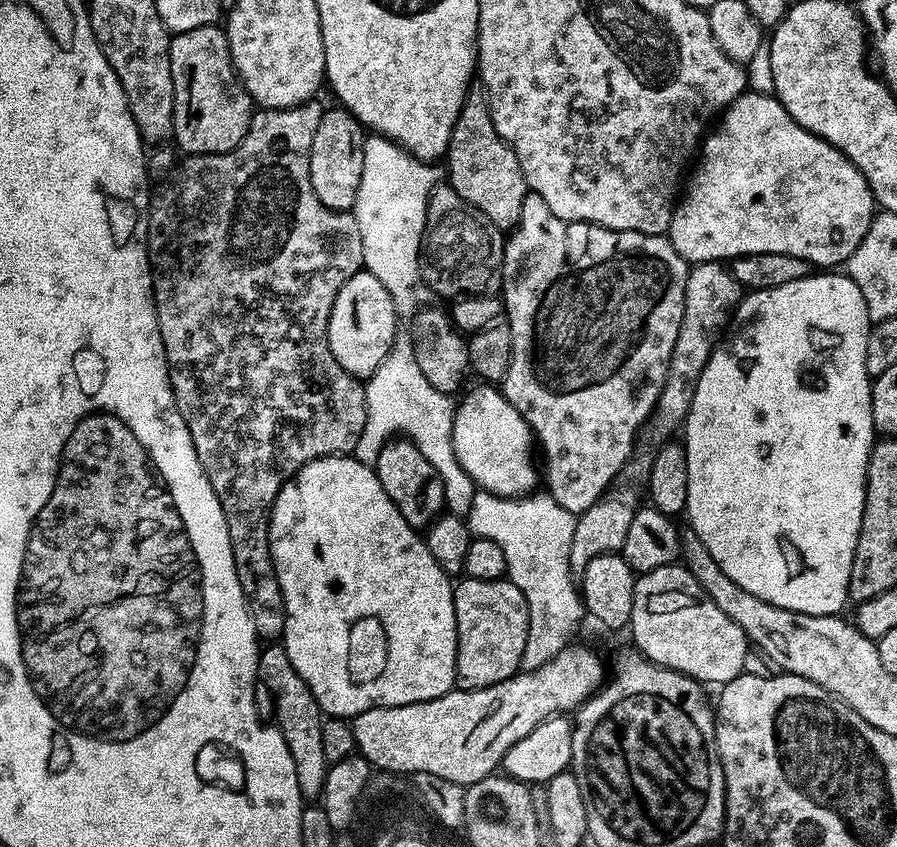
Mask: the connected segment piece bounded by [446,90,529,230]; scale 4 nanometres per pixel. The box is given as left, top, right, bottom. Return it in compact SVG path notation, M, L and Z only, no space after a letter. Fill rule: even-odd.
M469 91L462 102L462 110L458 110L458 118L450 134L447 160L446 180L455 192L466 198L470 206L482 210L496 228L511 230L516 227L518 214L522 214L522 202L529 194L528 183L522 174L522 166L518 166L514 150L510 150L498 130L494 130L483 91Z

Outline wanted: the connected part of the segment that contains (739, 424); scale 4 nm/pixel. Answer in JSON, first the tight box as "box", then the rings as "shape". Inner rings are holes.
{"box":[682,274,874,616],"shape":[[[813,274],[798,282],[786,282],[786,286],[774,286],[774,290],[748,292],[743,297],[731,318],[730,331],[716,345],[698,378],[689,412],[682,423],[682,440],[688,450],[689,481],[700,480],[700,500],[696,494],[689,495],[688,498],[687,523],[698,534],[698,538],[706,542],[710,558],[718,562],[722,574],[728,575],[730,582],[742,586],[742,590],[750,590],[754,598],[782,606],[782,610],[815,616],[835,616],[845,611],[844,603],[849,603],[850,600],[848,583],[862,526],[868,485],[868,456],[874,443],[872,380],[866,370],[866,338],[870,321],[866,298],[862,298],[862,290],[858,290],[858,286],[847,274],[820,275],[824,276]]]}

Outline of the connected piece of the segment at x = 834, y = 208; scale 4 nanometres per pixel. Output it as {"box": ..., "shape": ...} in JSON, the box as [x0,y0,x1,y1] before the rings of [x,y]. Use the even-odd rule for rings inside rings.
{"box":[666,90,878,270],"shape":[[[745,90],[733,104],[729,104],[724,109],[718,123],[705,135],[699,145],[698,159],[691,172],[692,181],[689,184],[687,181],[682,192],[682,199],[672,212],[672,221],[668,227],[666,238],[672,243],[674,250],[678,250],[678,254],[692,266],[712,261],[731,262],[738,256],[765,252],[766,254],[794,254],[794,258],[802,258],[813,266],[821,264],[824,267],[821,269],[828,270],[831,269],[828,268],[831,264],[843,265],[850,258],[850,254],[854,254],[854,250],[858,250],[862,238],[866,238],[866,230],[870,230],[873,216],[878,211],[876,199],[872,197],[872,191],[863,174],[833,144],[810,134],[802,126],[798,126],[798,122],[794,122],[794,118],[790,118],[790,114],[781,106],[775,95],[767,96],[761,92]]]}

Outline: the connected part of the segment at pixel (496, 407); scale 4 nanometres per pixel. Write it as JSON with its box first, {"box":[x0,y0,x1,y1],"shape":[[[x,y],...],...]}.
{"box":[452,383,538,496],"shape":[[[477,383],[477,388],[472,388],[456,404],[456,414],[452,419],[452,441],[454,442],[454,454],[458,462],[470,474],[472,483],[477,489],[489,492],[495,496],[527,496],[537,487],[538,464],[532,461],[532,448],[534,452],[534,437],[532,427],[510,406],[510,402],[504,396],[503,391],[494,387],[491,383]]]}

